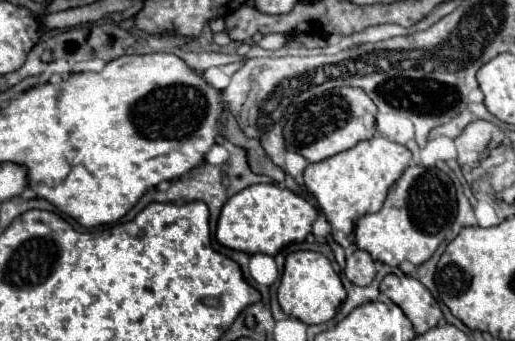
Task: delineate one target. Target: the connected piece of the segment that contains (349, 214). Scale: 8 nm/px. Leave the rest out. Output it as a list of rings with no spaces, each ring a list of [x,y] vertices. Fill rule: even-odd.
[[[375,136],[371,140],[359,142],[357,146],[339,152],[327,160],[309,164],[305,168],[305,186],[317,198],[319,210],[327,216],[333,238],[343,248],[353,244],[355,224],[361,216],[377,212],[383,206],[389,186],[405,172],[411,164],[411,152],[403,144],[391,142],[385,136]]]

